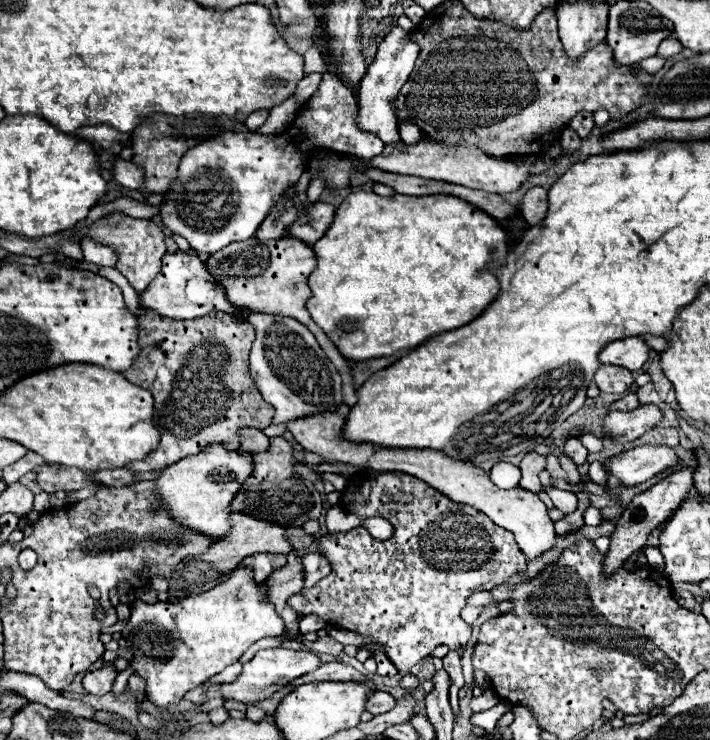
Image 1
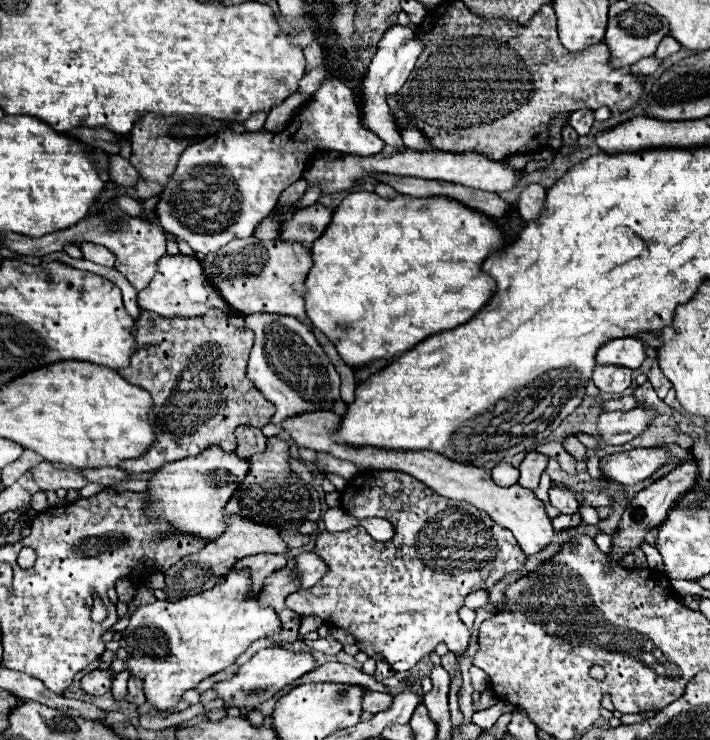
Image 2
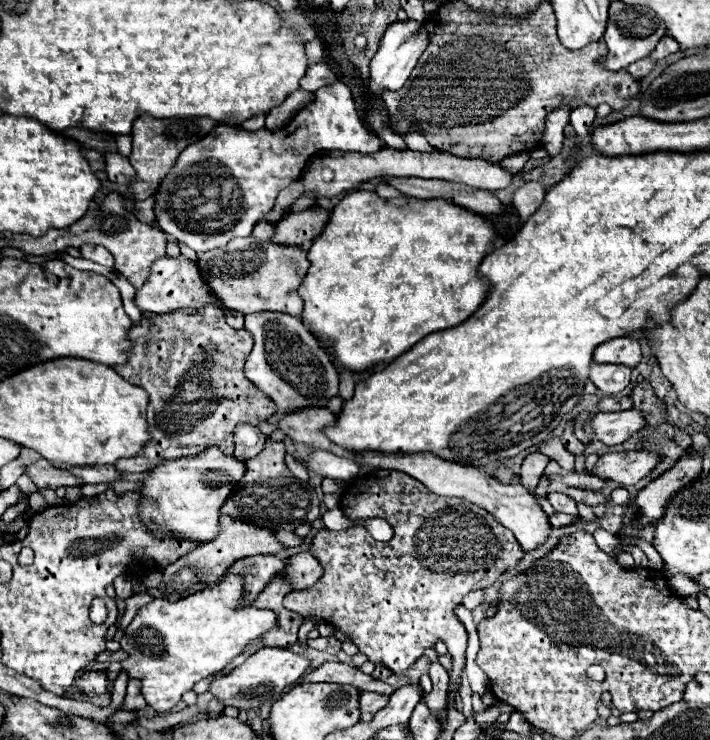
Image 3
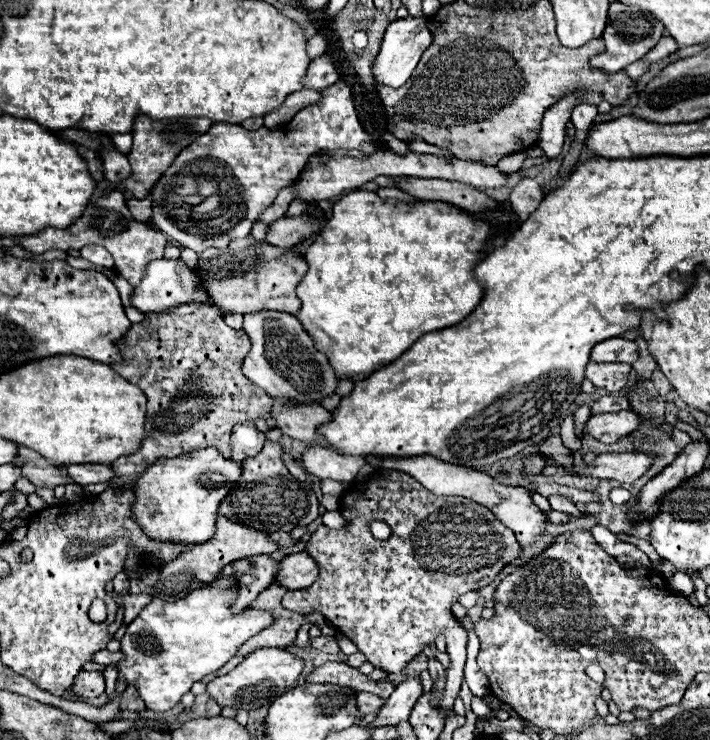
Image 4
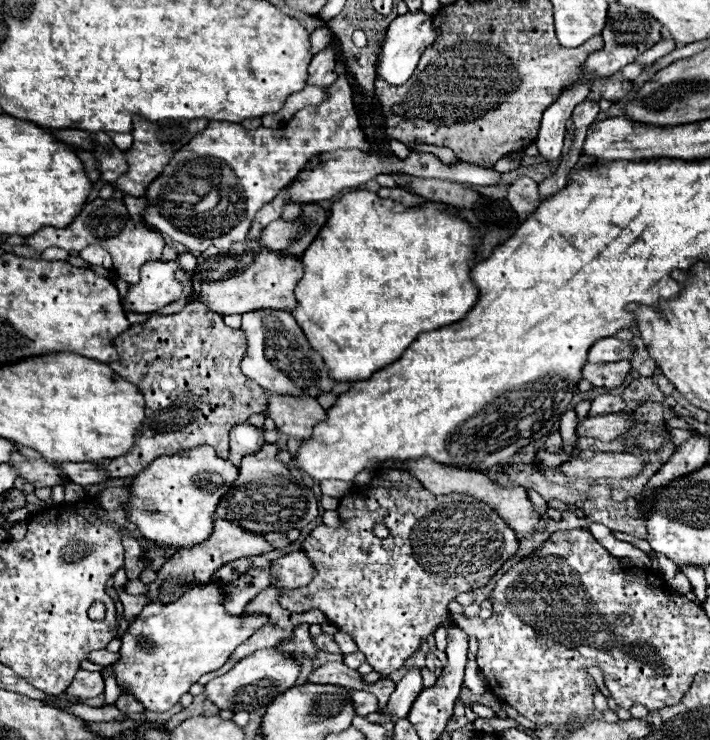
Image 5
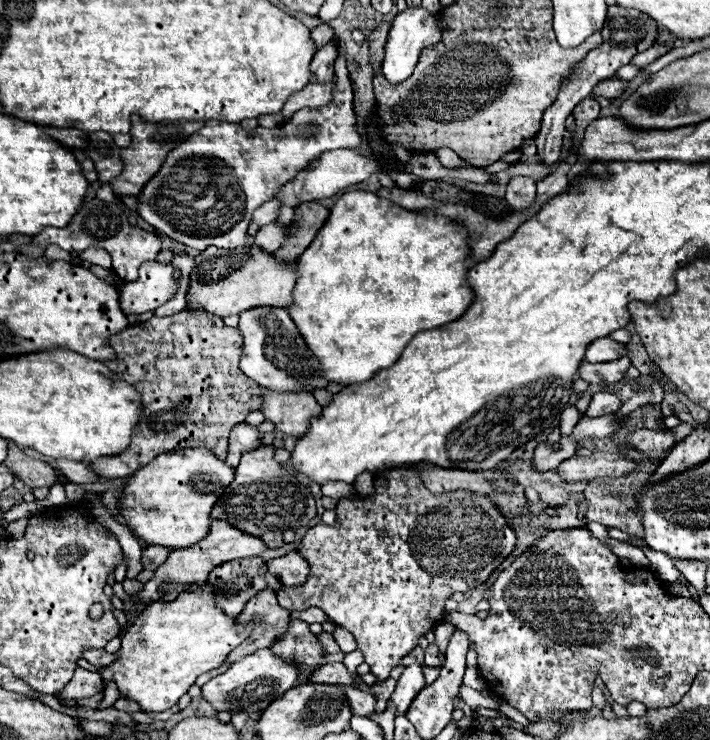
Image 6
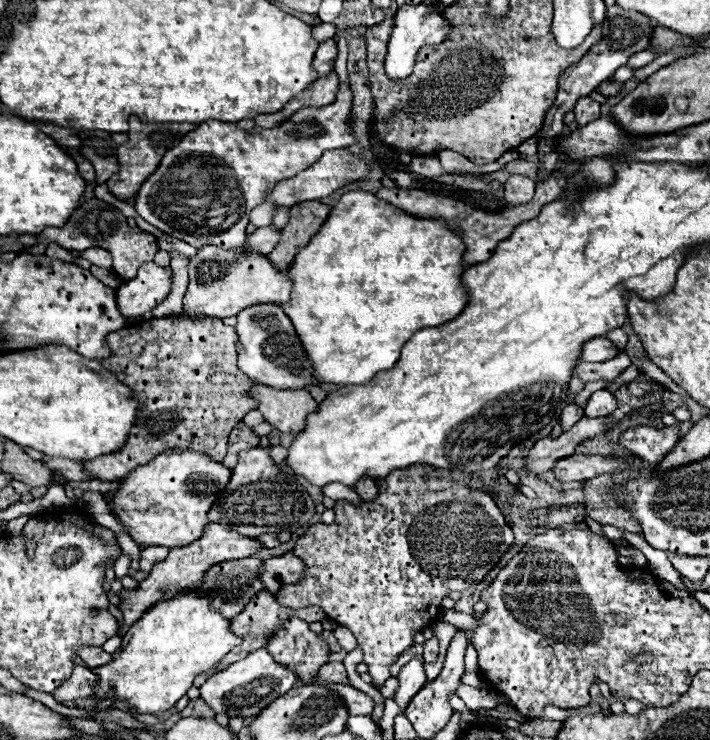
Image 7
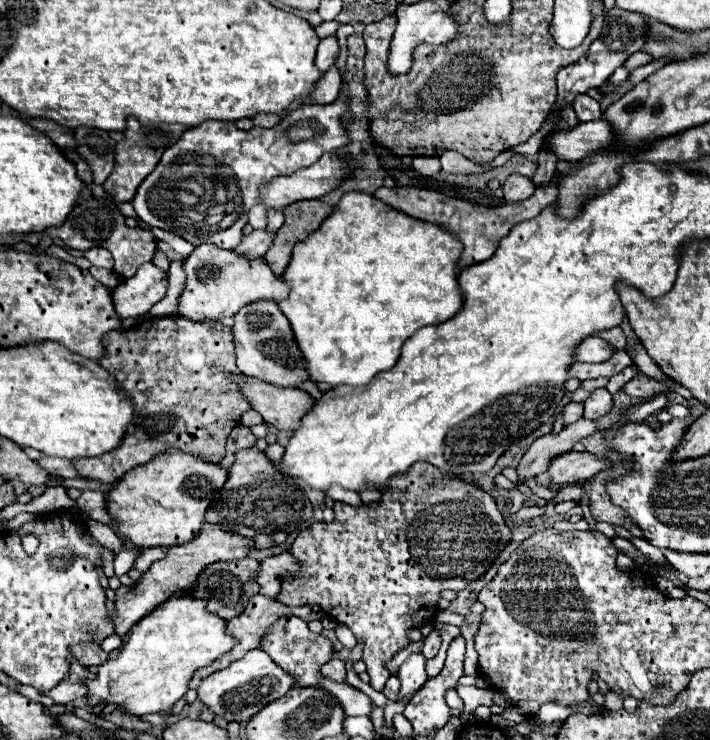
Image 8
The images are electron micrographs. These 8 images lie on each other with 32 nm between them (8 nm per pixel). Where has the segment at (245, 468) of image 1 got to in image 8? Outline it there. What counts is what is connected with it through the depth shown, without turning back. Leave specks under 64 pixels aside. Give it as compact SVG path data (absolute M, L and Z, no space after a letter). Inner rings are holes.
M168 450L120 478L116 490L106 494L108 514L118 526L118 536L128 538L138 548L182 546L200 534L200 528L206 524L204 514L214 500L210 496L226 480L226 468L188 452Z

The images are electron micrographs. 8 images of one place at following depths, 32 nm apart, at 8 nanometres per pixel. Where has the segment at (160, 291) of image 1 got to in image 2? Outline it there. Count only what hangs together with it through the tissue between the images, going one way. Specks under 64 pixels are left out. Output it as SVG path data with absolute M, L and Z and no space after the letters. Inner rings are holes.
M166 254L160 258L156 276L150 280L150 284L144 290L138 292L138 306L142 310L150 310L168 318L174 318L174 316L194 318L194 316L206 314L210 308L234 312L226 304L226 300L220 296L220 292L212 286L200 260L196 256L184 256L184 254L178 254L178 256Z

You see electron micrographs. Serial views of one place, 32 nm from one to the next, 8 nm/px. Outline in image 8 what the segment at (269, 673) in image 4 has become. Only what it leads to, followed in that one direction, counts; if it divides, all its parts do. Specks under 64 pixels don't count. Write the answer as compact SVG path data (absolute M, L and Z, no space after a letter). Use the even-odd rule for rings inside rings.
M252 650L242 660L236 660L228 668L204 678L202 684L198 686L198 700L202 700L214 714L224 716L228 722L232 720L244 722L270 702L284 696L292 686L294 686L292 674L274 664L274 660L266 652Z

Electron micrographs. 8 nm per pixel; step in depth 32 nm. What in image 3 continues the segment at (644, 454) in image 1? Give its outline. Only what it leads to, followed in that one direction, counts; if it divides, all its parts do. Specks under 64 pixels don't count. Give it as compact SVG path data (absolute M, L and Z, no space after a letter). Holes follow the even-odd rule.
M630 450L630 452L616 452L616 454L604 454L596 462L596 474L602 480L614 480L624 486L632 486L638 480L646 478L660 462L660 452L652 450Z

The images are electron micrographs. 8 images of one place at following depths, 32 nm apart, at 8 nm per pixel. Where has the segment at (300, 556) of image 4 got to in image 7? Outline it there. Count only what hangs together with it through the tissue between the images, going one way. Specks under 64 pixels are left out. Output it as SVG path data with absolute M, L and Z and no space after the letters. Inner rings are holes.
M294 552L264 560L264 572L262 572L264 588L268 592L276 594L280 590L280 586L296 584L296 580L300 582L304 572L306 572L306 564Z

